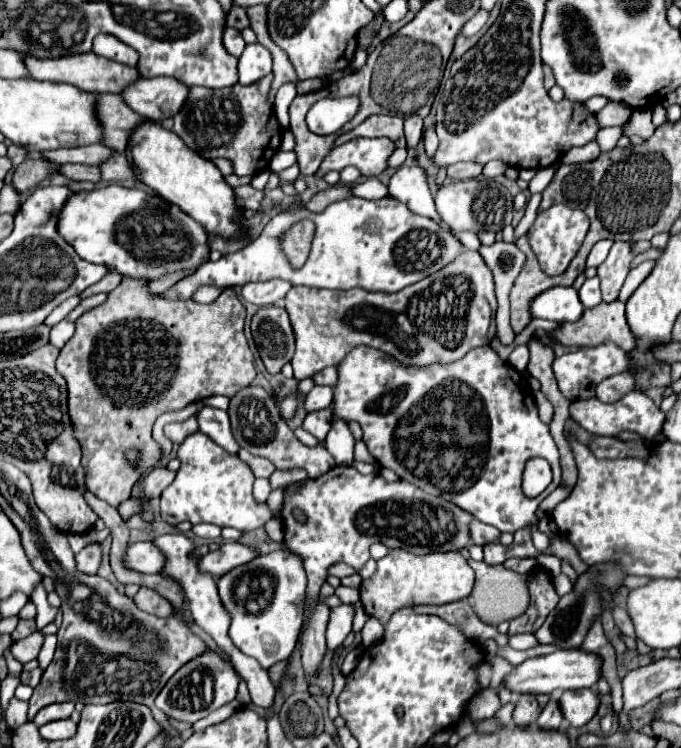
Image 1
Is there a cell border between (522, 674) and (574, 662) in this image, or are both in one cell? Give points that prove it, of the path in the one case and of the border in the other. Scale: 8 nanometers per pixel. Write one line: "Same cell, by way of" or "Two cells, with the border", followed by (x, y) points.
Same cell, by way of (550, 666)

